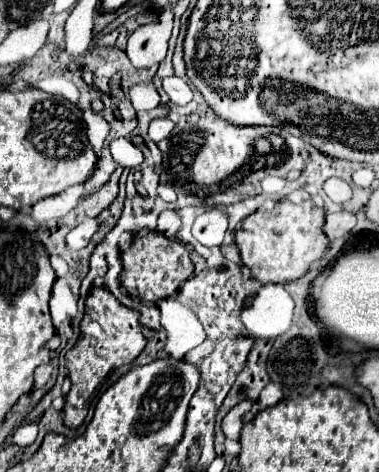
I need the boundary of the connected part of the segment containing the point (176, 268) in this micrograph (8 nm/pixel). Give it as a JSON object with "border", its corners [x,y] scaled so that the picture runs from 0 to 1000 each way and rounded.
{"border":[[[391,492],[385,500],[359,500],[332,534],[322,534],[322,576],[317,602],[348,631],[412,644],[412,636],[449,631],[491,593],[507,585],[512,559],[501,534],[480,513],[454,513],[417,492]]]}

